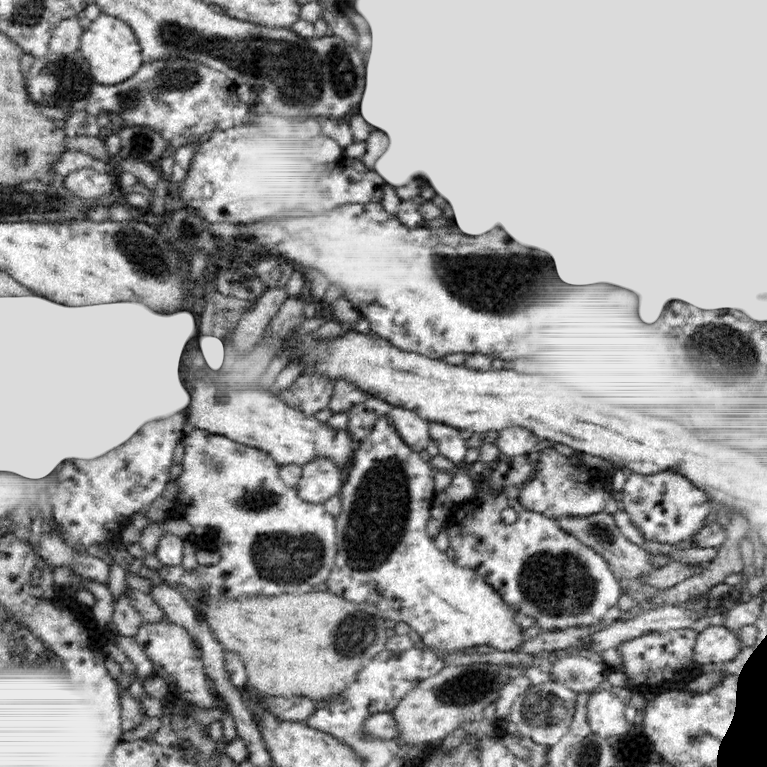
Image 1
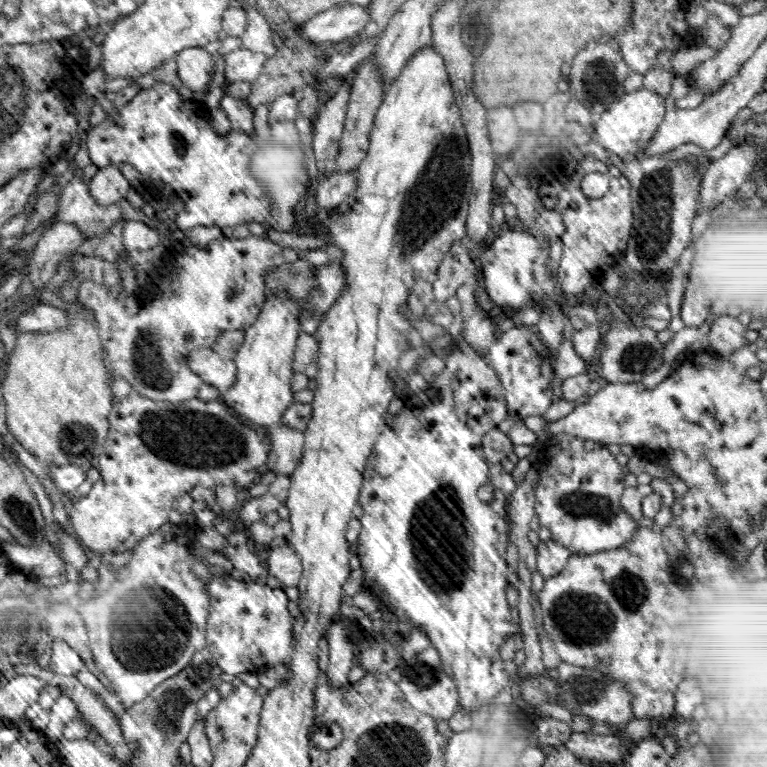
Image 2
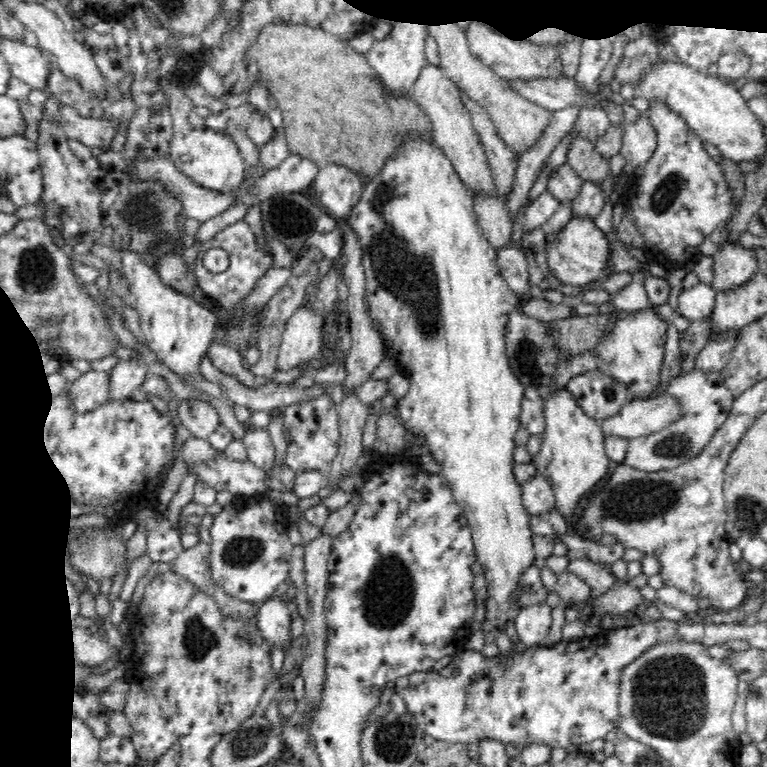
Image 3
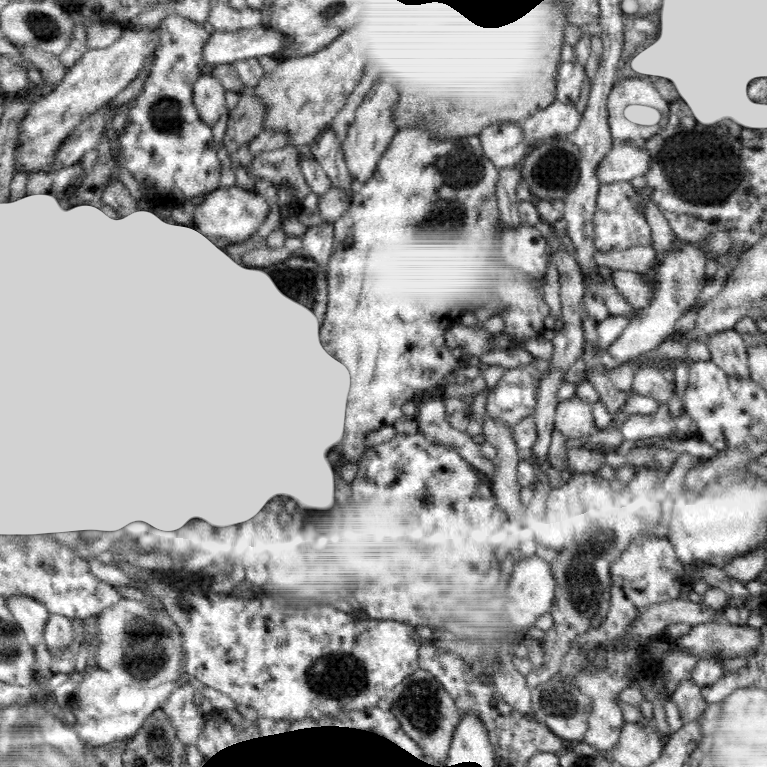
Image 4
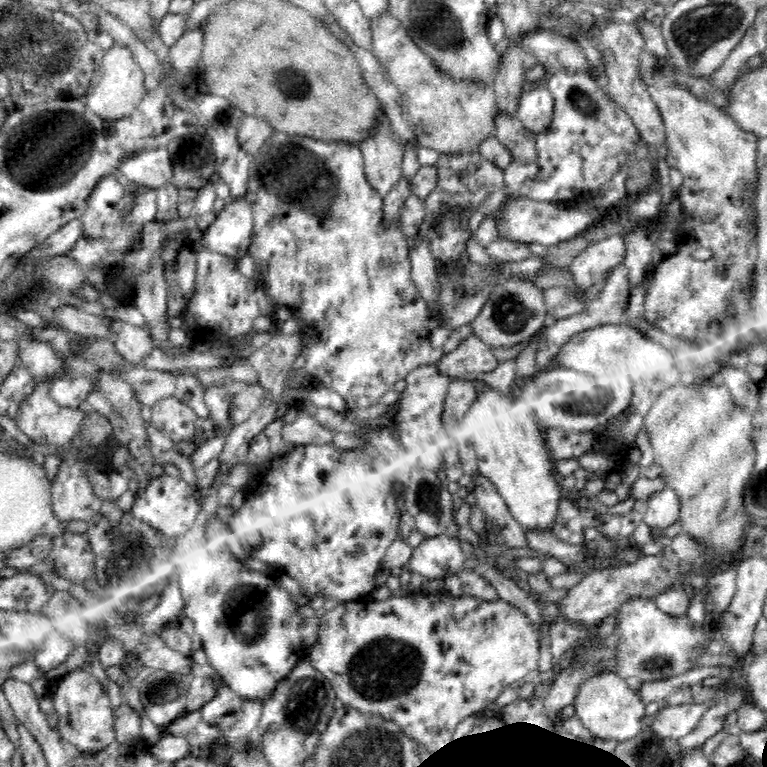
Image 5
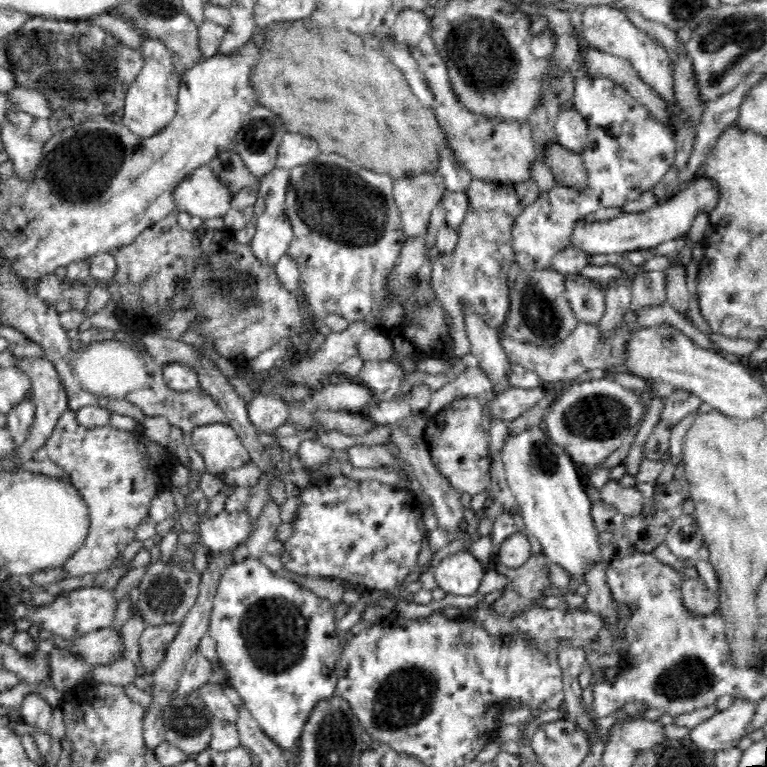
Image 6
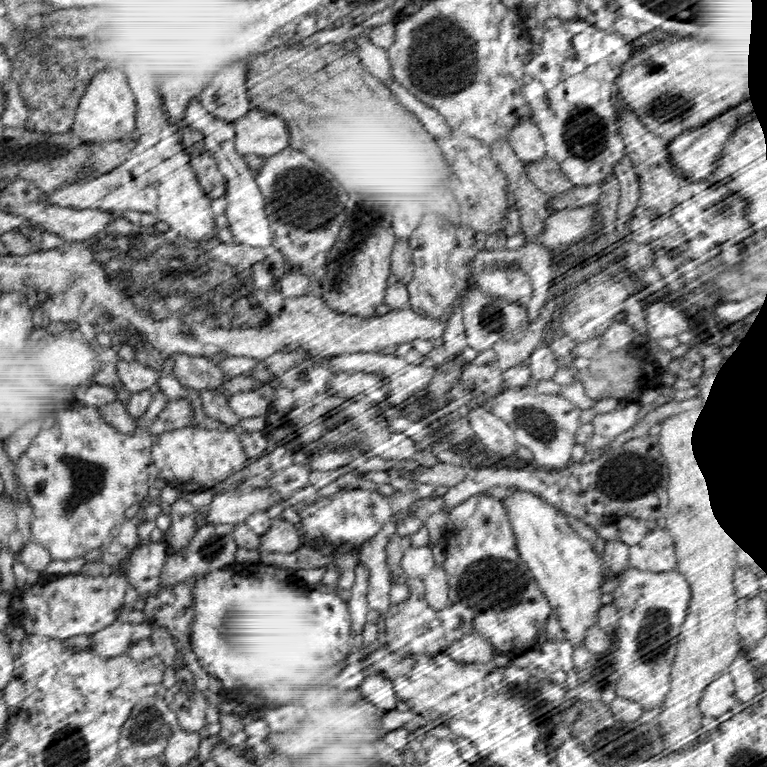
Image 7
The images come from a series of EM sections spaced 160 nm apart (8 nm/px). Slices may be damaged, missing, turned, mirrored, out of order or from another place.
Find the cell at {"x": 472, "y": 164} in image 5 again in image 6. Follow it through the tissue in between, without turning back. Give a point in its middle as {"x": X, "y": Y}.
{"x": 475, "y": 274}

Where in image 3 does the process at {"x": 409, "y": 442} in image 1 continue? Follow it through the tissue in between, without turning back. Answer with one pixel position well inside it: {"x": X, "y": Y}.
{"x": 538, "y": 498}

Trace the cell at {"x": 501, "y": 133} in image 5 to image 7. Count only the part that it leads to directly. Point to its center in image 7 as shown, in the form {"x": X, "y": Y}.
{"x": 546, "y": 175}

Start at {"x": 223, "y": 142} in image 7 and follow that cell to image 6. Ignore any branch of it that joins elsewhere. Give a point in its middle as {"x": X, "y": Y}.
{"x": 273, "y": 234}

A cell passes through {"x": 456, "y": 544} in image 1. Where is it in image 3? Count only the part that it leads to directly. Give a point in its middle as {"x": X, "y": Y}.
{"x": 676, "y": 698}

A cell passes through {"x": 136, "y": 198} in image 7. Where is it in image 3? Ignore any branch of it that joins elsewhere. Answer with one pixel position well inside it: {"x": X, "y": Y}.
{"x": 200, "y": 204}

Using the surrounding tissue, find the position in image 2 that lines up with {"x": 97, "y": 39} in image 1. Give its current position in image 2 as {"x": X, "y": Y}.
{"x": 646, "y": 113}

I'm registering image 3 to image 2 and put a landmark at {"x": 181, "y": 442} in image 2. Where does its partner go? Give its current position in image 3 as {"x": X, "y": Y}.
{"x": 646, "y": 501}

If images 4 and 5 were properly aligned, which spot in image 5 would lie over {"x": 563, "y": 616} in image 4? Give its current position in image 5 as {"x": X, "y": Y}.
{"x": 165, "y": 594}

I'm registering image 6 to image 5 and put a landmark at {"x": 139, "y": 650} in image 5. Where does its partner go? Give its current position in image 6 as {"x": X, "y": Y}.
{"x": 168, "y": 672}

